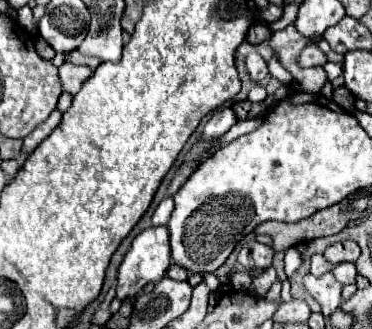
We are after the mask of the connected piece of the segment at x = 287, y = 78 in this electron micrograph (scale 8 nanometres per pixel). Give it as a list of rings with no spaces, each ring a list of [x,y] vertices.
[[[272,56],[272,60],[268,62],[268,68],[270,68],[270,76],[274,76],[274,78],[278,78],[282,84],[290,84],[294,78],[292,78],[292,74],[278,62],[278,58],[276,56]]]

